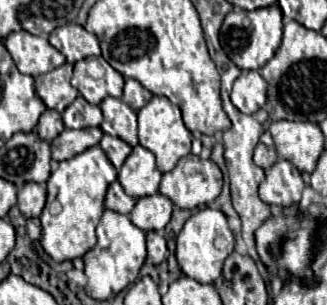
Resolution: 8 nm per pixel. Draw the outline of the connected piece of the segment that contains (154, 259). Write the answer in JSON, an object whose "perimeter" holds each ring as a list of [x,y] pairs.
{"perimeter":[[[148,232],[146,234],[146,248],[148,248],[148,262],[160,264],[166,258],[166,240],[160,232]]]}

